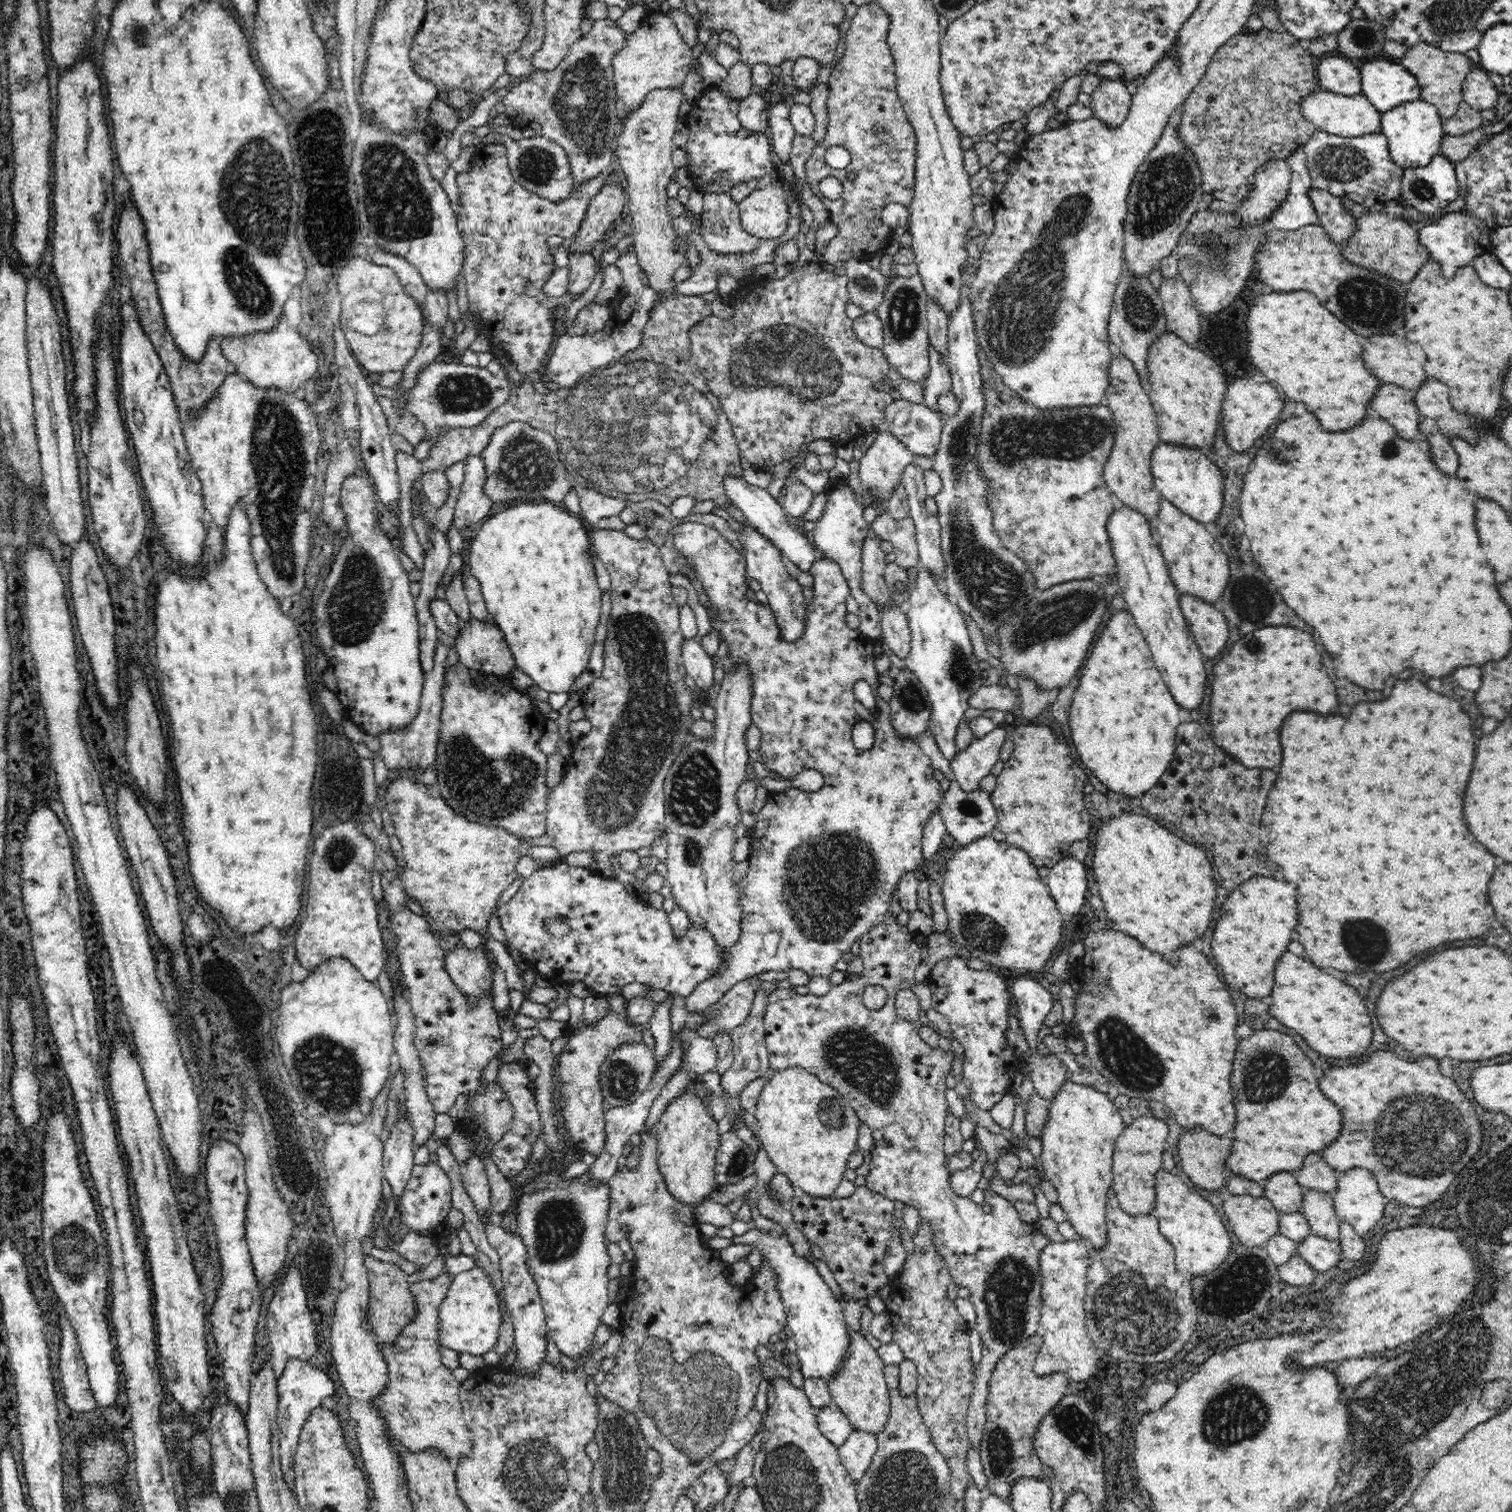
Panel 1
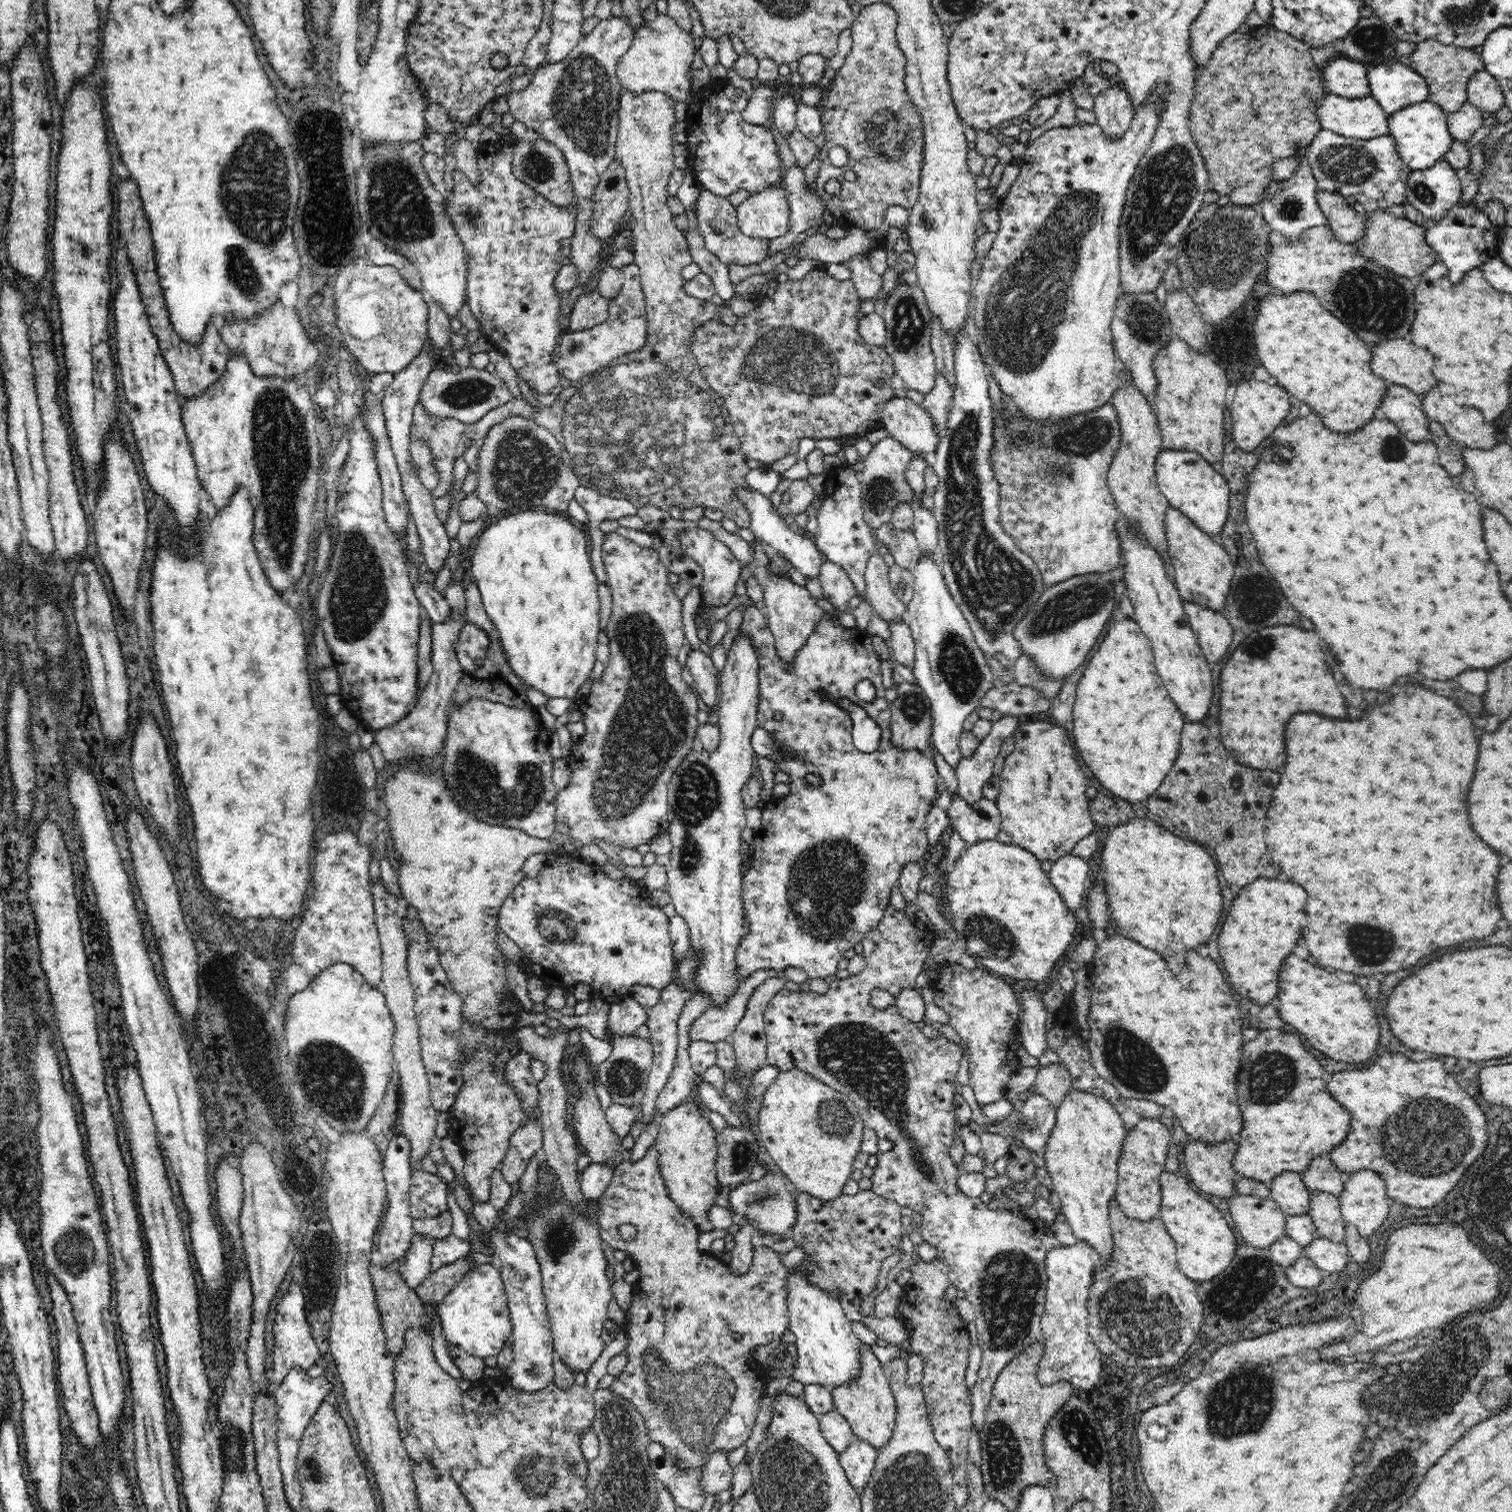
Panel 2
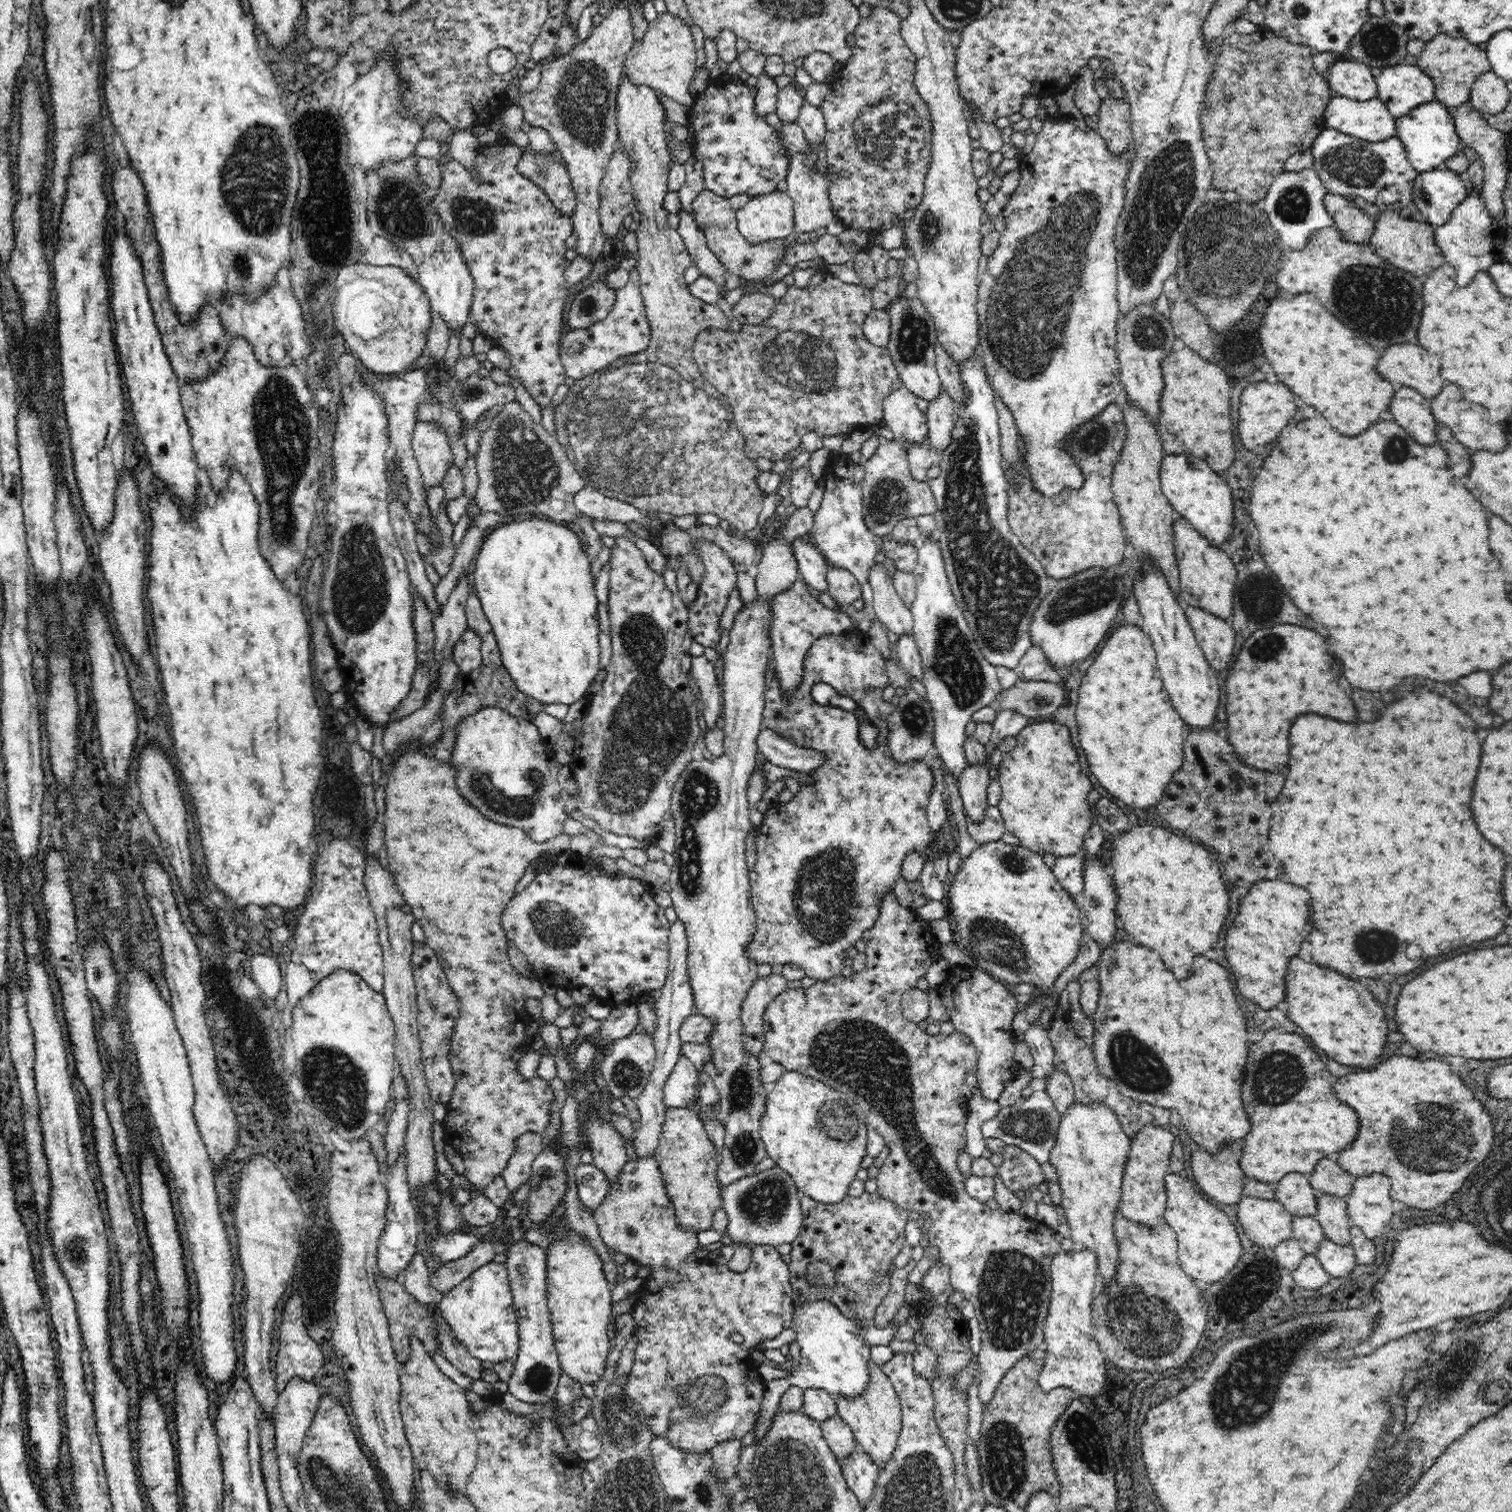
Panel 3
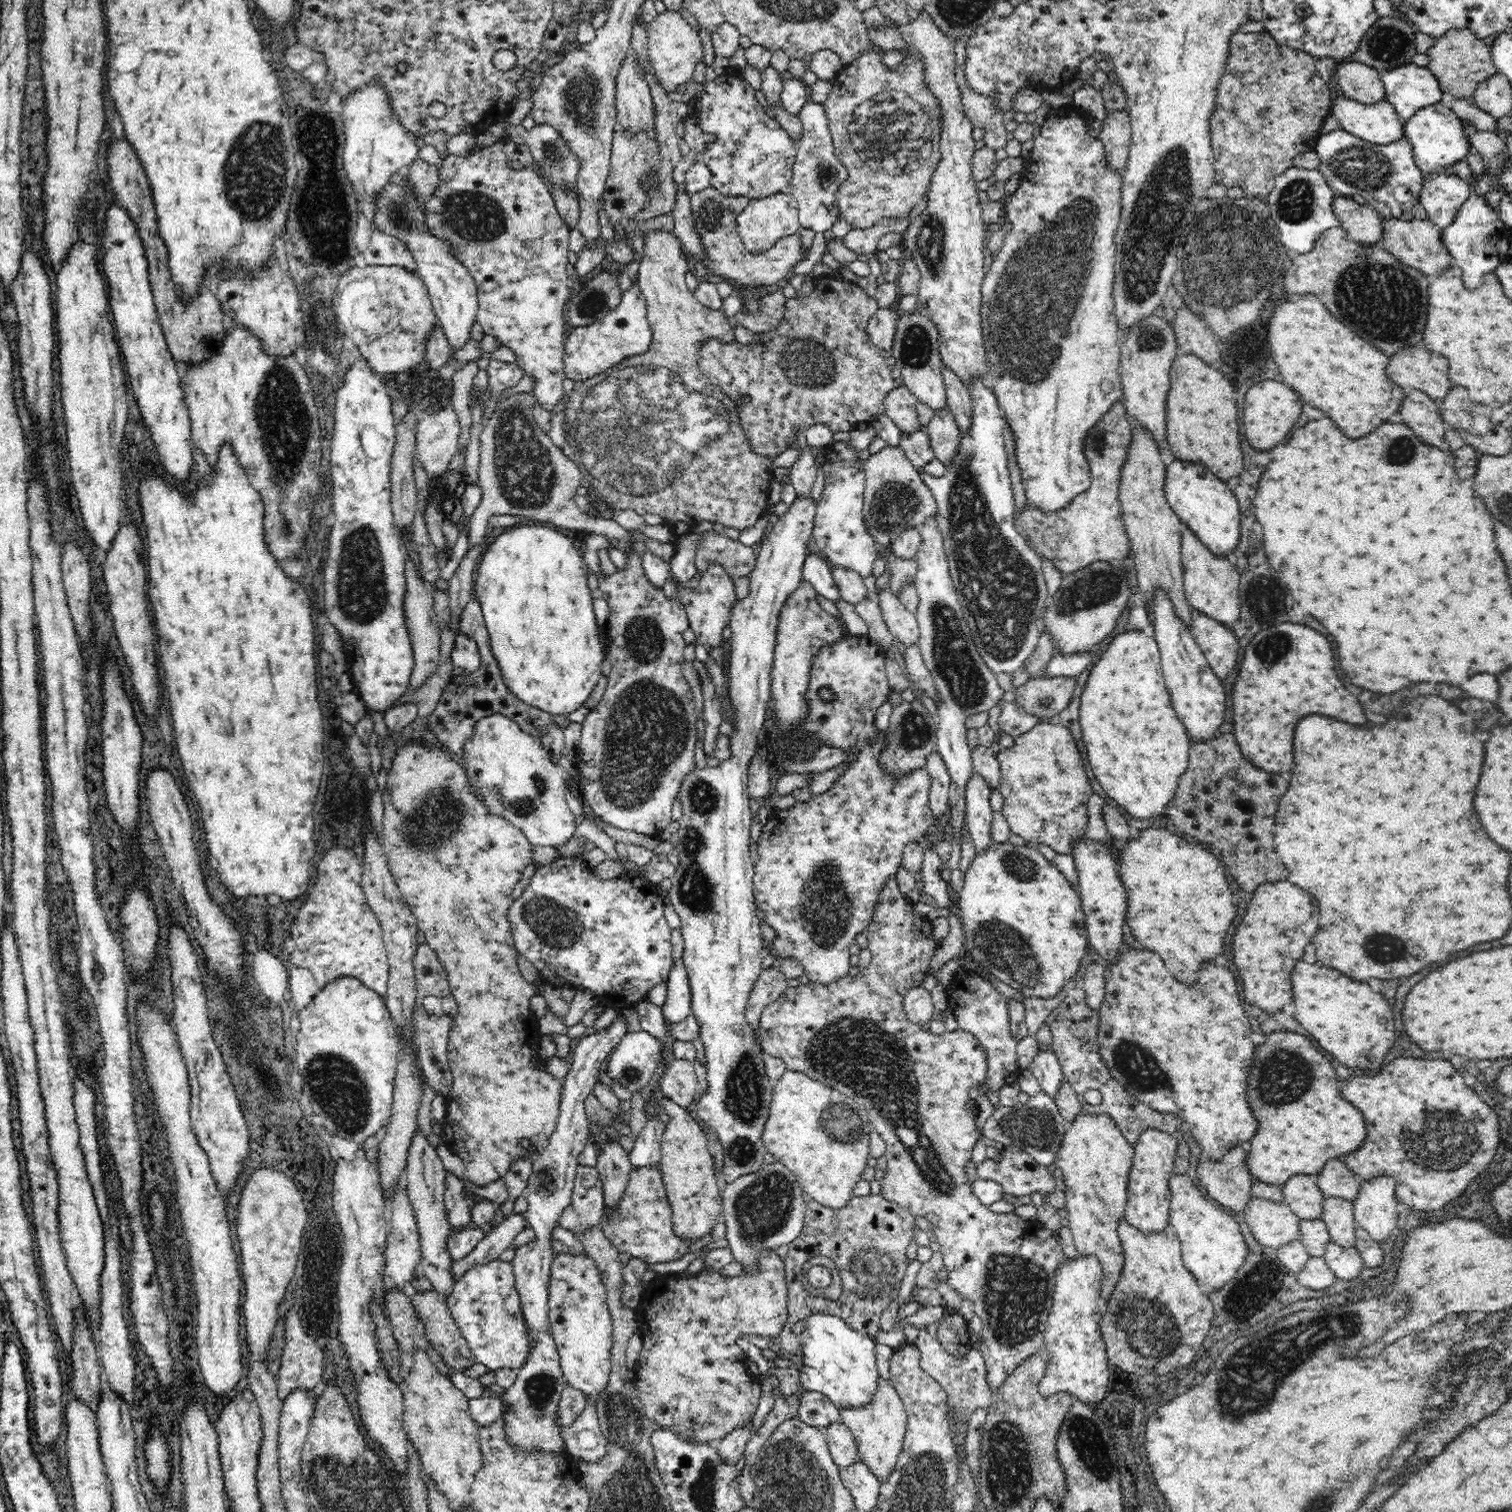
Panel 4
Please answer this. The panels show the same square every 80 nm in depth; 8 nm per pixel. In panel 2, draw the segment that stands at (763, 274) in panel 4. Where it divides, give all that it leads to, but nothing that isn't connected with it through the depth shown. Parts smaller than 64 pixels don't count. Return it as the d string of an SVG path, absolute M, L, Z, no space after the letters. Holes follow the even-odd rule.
M702 189L696 204L697 229L704 238L705 248L712 252L723 264L730 266L748 266L759 264L769 257L766 245L768 240L749 238L740 231L737 222L737 208L732 206L728 197L718 196L709 190Z

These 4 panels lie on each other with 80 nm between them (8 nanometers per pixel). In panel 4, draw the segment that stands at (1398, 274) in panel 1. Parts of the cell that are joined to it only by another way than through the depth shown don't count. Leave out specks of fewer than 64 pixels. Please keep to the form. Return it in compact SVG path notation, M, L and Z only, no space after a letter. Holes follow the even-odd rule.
M1408 216L1391 218L1382 222L1382 227L1383 238L1379 240L1379 244L1406 266L1424 273L1429 278L1454 266L1448 249L1442 244L1441 229L1427 219L1420 220Z

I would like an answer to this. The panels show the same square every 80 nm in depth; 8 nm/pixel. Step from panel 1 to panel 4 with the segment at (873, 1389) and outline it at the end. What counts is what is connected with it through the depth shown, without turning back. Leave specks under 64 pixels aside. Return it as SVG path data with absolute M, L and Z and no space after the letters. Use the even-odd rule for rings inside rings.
M878 1378L878 1390L871 1395L866 1406L850 1406L840 1409L840 1418L854 1435L859 1457L864 1465L877 1475L880 1483L884 1482L898 1461L902 1452L906 1432L906 1411L897 1390L885 1378Z

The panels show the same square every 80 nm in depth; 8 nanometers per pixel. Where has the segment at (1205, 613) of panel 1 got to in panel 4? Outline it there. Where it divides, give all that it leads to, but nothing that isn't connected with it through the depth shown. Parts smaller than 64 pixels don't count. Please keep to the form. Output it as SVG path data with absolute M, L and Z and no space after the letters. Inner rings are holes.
M1191 609L1190 631L1218 678L1226 678L1236 670L1238 639L1230 627Z

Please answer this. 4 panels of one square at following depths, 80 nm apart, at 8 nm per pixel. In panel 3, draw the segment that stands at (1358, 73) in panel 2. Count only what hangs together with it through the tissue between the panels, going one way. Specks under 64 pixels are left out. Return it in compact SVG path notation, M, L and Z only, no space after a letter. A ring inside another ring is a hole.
M1339 58L1326 72L1327 84L1336 94L1346 98L1376 98L1374 72L1363 62Z

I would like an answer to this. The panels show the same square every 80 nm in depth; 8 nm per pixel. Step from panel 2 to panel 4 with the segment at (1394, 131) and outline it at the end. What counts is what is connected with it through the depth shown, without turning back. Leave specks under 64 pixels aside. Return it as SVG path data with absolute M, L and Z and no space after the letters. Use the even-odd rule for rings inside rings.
M1440 102L1422 107L1412 118L1404 120L1403 138L1410 143L1414 162L1425 174L1436 170L1445 171L1447 166L1462 162L1468 153L1473 151L1470 148L1468 135L1462 127L1461 118L1451 108L1447 108Z

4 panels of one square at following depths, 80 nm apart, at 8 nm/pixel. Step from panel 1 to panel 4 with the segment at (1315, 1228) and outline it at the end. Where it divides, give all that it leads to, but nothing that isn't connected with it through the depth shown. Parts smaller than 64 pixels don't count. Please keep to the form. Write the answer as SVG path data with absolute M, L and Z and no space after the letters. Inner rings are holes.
M1326 1197L1320 1219L1327 1225L1330 1240L1350 1248L1356 1246L1357 1228L1354 1224L1354 1205L1342 1198Z

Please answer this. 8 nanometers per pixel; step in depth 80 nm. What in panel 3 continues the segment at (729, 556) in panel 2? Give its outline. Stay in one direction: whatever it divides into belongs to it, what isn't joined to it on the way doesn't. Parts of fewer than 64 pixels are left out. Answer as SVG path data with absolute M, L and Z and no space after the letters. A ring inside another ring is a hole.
M710 541L695 544L695 552L704 564L704 576L699 583L697 595L687 603L689 612L689 631L706 648L715 648L720 640L720 616L726 608L730 592L736 588L737 567L733 565L732 558L725 553L724 547L714 545Z

